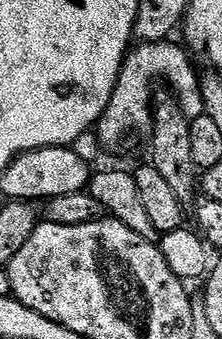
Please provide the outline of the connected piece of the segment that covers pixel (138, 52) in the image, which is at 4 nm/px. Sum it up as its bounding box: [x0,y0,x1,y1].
[94,40,206,154]

